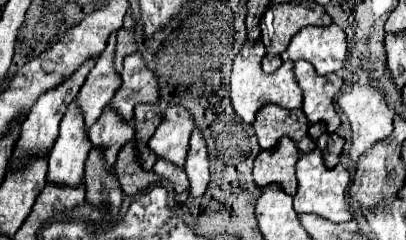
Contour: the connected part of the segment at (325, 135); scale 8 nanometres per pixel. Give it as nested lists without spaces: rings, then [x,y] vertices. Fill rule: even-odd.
[[[310,131],[312,139],[316,141],[318,149],[322,151],[322,157],[324,157],[324,163],[328,167],[336,167],[340,163],[340,155],[342,155],[342,147],[344,147],[344,139],[336,133],[328,133],[328,131]]]

